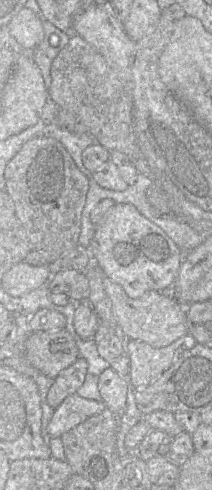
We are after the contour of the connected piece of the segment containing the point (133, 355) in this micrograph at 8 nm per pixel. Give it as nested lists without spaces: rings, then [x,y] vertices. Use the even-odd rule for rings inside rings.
[[[188,334],[162,348],[154,348],[142,341],[129,340],[126,344],[129,383],[135,390],[144,389],[169,369],[184,351],[196,344],[196,340]]]

